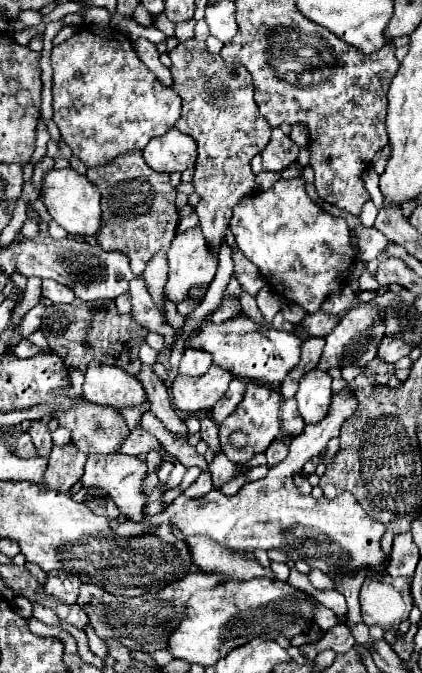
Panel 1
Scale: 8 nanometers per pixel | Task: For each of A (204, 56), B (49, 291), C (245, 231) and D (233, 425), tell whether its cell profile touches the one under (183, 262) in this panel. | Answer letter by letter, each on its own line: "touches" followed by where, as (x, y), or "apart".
A: touches (206, 242)
B: apart
C: apart
D: apart

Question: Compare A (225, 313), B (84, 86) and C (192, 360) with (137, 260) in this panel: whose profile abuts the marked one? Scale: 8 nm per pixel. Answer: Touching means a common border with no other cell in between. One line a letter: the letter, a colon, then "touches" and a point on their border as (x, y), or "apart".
A: apart
B: touches (115, 158)
C: apart

